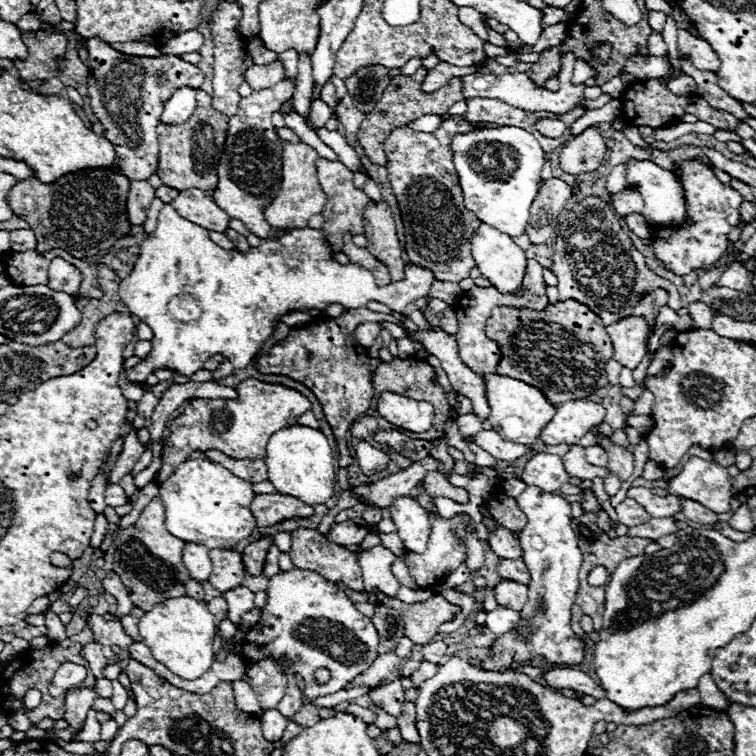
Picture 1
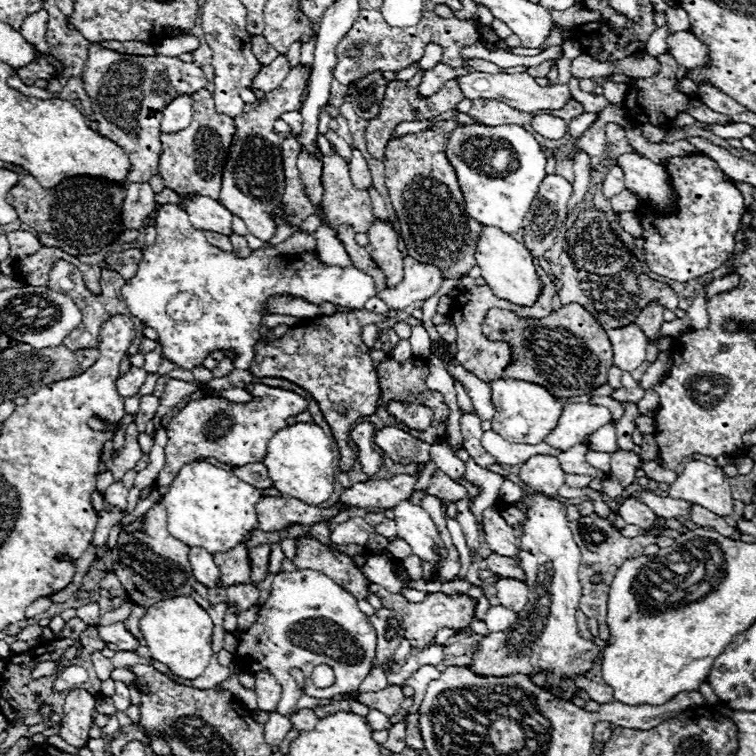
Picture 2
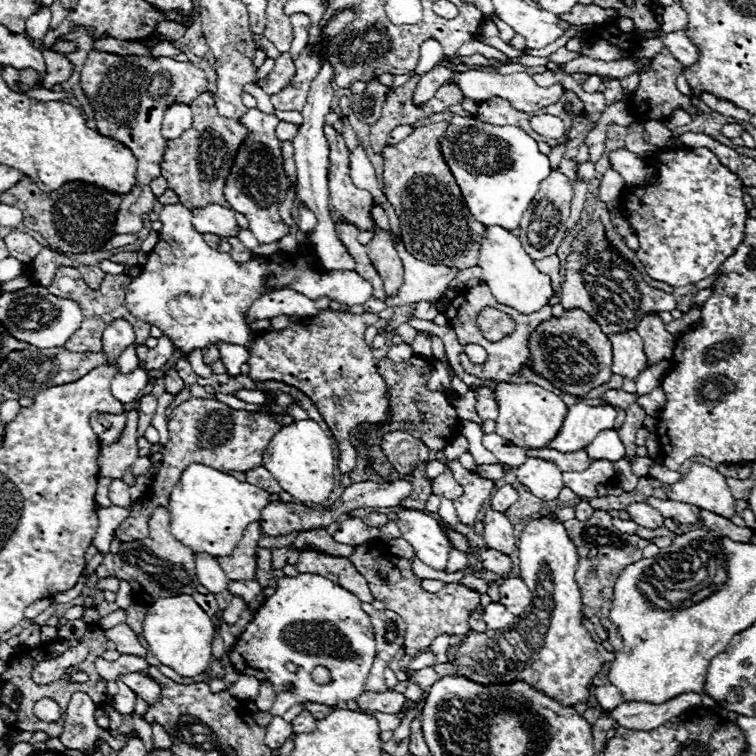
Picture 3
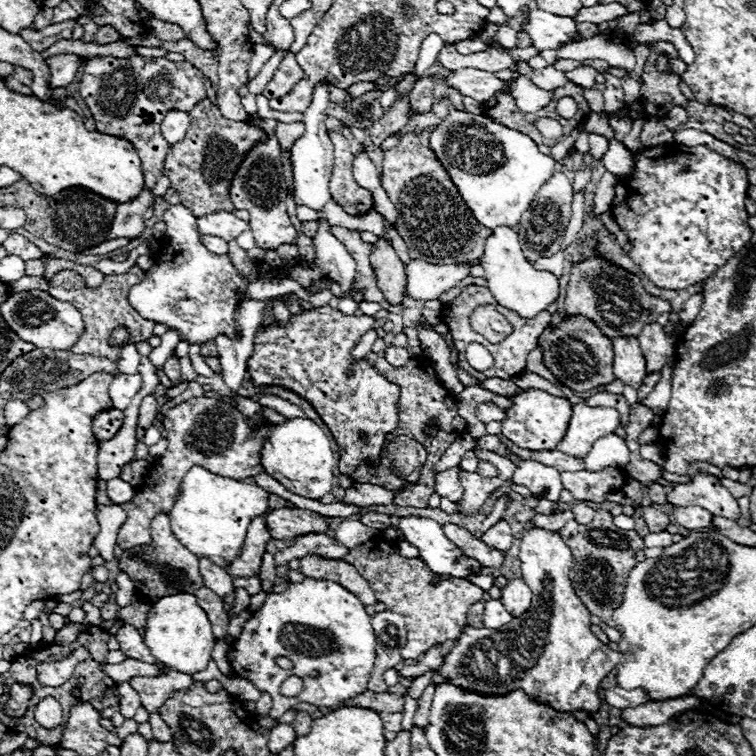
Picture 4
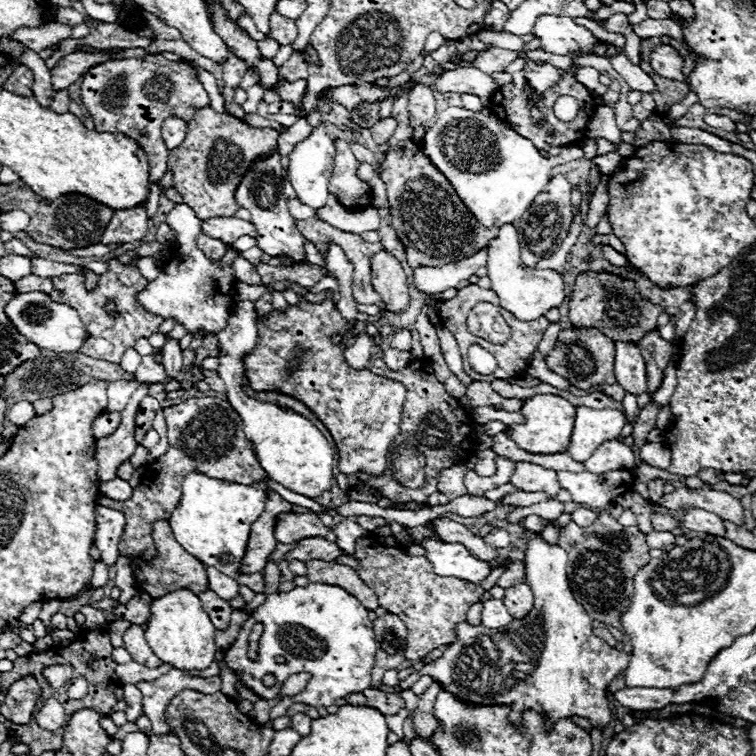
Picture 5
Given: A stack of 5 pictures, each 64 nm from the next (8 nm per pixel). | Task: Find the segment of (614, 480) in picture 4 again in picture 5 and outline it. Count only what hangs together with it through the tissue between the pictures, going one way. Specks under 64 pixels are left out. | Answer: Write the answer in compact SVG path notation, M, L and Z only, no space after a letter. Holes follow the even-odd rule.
M610 470L604 474L558 472L558 484L572 494L576 504L604 508L610 506L618 496L630 492L636 480L630 470Z

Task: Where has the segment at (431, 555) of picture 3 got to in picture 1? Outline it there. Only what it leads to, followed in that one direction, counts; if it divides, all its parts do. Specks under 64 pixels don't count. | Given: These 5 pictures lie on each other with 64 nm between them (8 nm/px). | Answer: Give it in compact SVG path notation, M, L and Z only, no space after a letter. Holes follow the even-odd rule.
M408 496L398 498L390 506L390 512L404 546L410 552L418 552L418 554L426 552L426 544L432 532L430 514L414 498Z

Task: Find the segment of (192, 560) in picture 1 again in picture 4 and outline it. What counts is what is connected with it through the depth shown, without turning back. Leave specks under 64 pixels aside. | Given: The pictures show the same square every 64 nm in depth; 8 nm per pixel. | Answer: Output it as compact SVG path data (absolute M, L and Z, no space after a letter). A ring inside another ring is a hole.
M200 558L198 562L200 562L200 574L204 578L206 588L214 590L218 596L226 596L226 594L234 592L234 582L228 572L224 572L216 564L212 564L208 558Z

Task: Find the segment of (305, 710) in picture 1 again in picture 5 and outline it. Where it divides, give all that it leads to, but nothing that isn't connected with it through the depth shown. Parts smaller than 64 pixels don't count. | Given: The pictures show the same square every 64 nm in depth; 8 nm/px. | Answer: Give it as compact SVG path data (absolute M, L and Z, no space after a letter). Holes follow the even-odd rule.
M296 714L296 716L292 716L290 728L294 728L300 736L306 736L306 734L310 734L310 722L312 722L310 716L306 716L306 714Z

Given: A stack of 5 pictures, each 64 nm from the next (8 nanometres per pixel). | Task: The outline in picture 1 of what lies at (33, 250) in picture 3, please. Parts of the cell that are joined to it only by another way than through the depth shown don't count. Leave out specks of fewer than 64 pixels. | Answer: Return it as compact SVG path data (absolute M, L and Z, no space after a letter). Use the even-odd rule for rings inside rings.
M12 230L10 232L10 248L14 252L28 252L36 248L36 236L32 230Z

